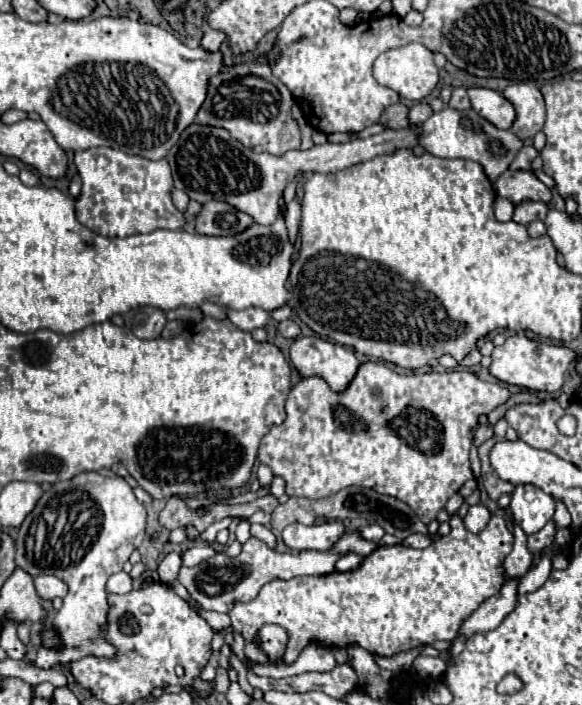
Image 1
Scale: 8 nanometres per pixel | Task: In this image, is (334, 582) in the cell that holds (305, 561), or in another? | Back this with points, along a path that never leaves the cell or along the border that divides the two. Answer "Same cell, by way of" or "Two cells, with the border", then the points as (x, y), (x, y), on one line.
Two cells, with the border (238, 603), (252, 601), (257, 597), (263, 585), (275, 579), (291, 580), (293, 577), (328, 575), (335, 571)

